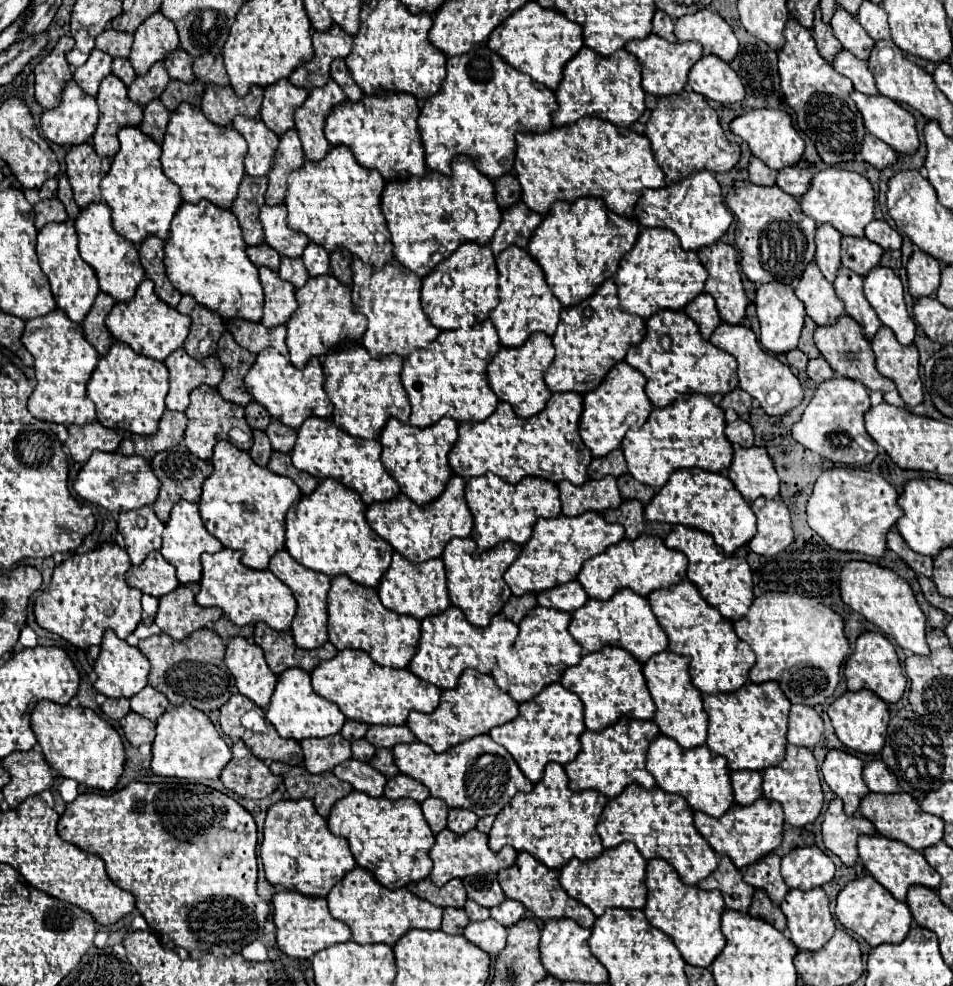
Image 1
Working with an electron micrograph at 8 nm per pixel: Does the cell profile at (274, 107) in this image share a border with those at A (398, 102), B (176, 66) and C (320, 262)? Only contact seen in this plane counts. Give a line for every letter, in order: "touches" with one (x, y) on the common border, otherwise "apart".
A: apart
B: apart
C: apart

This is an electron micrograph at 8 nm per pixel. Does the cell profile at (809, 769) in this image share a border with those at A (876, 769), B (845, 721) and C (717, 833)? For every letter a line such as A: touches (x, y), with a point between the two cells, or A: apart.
A: apart
B: apart
C: touches (779, 803)

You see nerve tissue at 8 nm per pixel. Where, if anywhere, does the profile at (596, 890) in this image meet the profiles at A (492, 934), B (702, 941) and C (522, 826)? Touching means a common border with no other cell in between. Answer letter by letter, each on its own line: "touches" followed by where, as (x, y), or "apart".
A: apart
B: touches (645, 884)
C: touches (581, 859)

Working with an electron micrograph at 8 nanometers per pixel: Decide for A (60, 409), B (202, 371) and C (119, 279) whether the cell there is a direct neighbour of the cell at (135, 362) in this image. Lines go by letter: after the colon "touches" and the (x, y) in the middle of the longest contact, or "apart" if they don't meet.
A: touches (86, 390)
B: touches (168, 384)
C: apart

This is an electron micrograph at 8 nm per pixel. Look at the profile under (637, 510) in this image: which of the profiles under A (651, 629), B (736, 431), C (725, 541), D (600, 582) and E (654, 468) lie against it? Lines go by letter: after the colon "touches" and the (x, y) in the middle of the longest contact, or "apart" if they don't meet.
A: apart
B: apart
C: touches (643, 513)
D: touches (633, 539)
E: apart

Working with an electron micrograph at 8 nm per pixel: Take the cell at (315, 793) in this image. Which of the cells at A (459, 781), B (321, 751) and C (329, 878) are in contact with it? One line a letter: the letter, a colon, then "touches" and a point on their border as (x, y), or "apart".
A: apart
B: touches (315, 773)
C: touches (313, 805)

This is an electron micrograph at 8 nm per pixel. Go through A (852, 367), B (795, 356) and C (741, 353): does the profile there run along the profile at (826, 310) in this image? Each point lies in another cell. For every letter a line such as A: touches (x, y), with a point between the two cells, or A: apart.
A: touches (833, 322)
B: apart
C: apart

